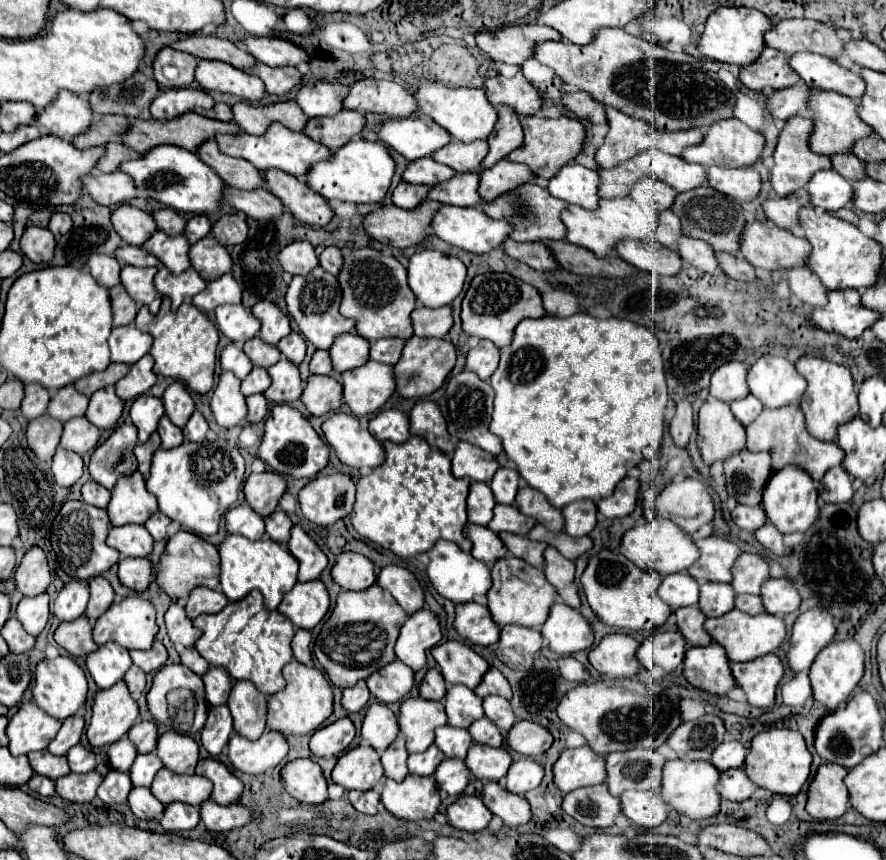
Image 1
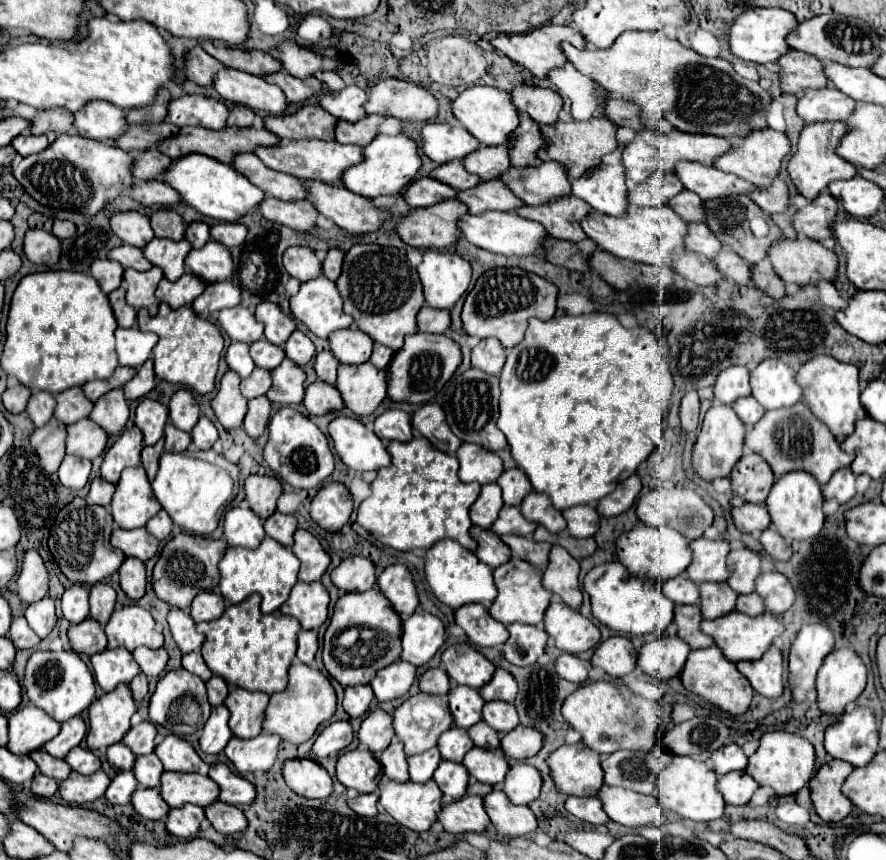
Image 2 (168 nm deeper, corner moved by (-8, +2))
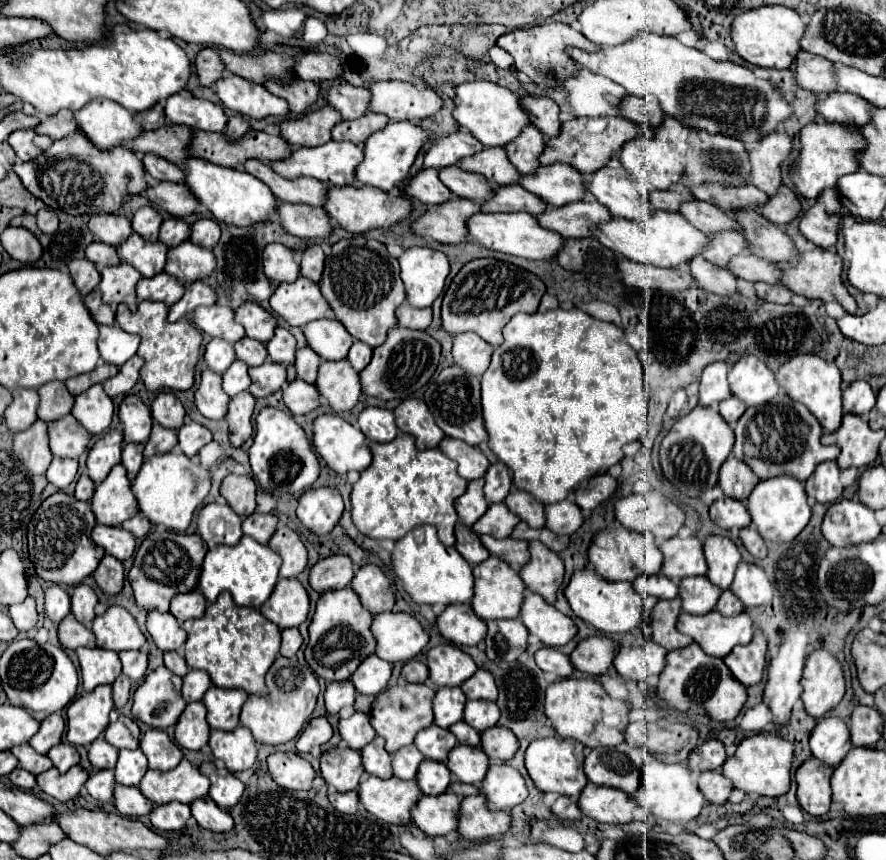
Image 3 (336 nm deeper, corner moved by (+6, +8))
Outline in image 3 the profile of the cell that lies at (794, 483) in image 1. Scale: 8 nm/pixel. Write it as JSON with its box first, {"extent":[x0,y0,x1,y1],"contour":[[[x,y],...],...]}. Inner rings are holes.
{"extent":[747,476,811,542],"contour":[[[789,476],[761,480],[747,500],[747,510],[761,538],[769,542],[791,542],[807,526],[811,518],[805,486],[797,482],[797,478],[789,478]]]}

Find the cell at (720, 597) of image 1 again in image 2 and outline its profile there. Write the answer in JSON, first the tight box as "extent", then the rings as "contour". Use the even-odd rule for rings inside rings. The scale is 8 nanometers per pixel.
{"extent":[701,582,737,618],"contour":[[[727,582],[701,584],[701,610],[703,618],[719,618],[735,610],[737,592]]]}

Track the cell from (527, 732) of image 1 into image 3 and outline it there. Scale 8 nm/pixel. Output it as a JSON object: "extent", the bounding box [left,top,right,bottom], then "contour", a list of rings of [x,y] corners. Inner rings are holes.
{"extent":[481,726,519,762],"contour":[[[493,726],[481,732],[481,750],[493,760],[507,762],[513,758],[517,748],[519,748],[519,742],[515,734],[511,730],[505,730],[503,726]]]}

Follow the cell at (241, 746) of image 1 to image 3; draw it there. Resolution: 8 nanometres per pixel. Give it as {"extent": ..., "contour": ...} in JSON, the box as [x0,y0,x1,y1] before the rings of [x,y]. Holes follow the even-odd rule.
{"extent":[209,726,257,772],"contour":[[[237,726],[231,732],[211,730],[209,746],[217,760],[223,760],[229,772],[241,772],[255,764],[257,746],[253,742],[253,734],[245,730],[245,726]]]}

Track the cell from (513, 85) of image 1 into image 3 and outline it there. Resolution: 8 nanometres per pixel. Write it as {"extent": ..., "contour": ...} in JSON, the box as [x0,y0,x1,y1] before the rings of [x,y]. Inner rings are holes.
{"extent":[521,96,561,138],"contour":[[[527,96],[527,98],[521,98],[521,108],[529,114],[531,124],[537,126],[545,136],[549,138],[559,136],[559,130],[561,130],[559,106],[551,98]]]}

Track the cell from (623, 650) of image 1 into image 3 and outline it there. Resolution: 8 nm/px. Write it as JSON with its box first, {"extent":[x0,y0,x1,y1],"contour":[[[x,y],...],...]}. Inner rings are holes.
{"extent":[569,636,617,676],"contour":[[[593,636],[581,640],[569,658],[575,670],[589,676],[601,676],[611,668],[615,654],[617,654],[617,644],[611,638]]]}

